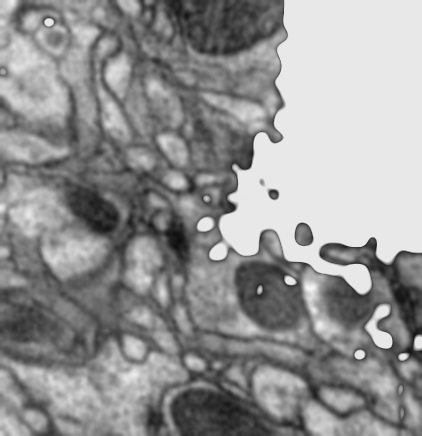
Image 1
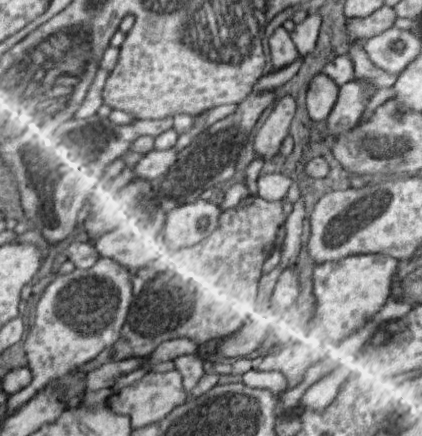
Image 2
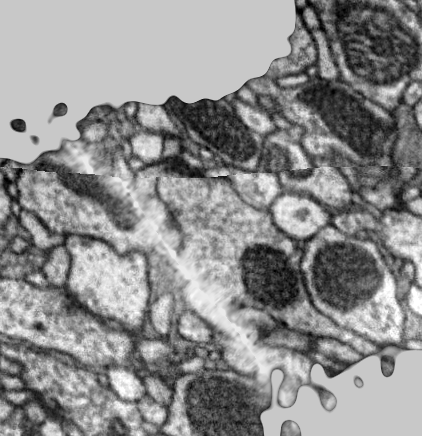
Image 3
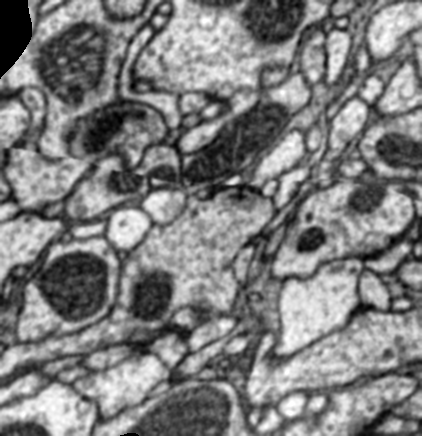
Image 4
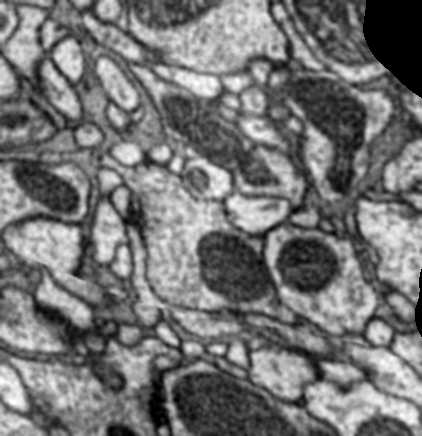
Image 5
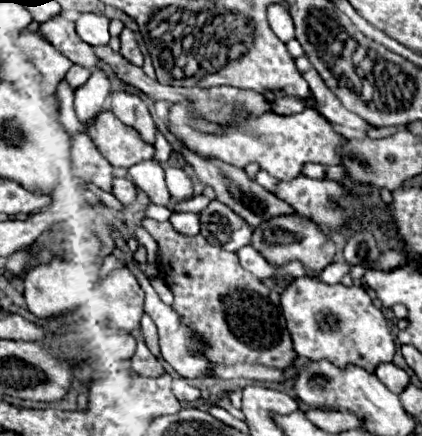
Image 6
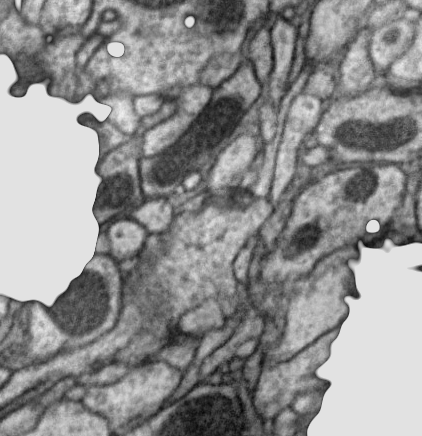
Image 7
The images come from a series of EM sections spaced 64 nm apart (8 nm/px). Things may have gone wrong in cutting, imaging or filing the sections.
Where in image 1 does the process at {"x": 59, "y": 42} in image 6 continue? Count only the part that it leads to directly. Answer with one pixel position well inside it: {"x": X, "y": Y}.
{"x": 97, "y": 9}

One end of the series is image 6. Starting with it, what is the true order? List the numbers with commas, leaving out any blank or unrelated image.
6, 1, 5, 2, 3, 4, 7

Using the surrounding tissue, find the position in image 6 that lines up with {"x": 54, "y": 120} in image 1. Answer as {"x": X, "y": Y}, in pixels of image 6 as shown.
{"x": 34, "y": 168}

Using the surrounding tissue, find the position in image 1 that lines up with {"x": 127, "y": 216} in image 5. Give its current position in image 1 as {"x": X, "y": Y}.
{"x": 167, "y": 240}

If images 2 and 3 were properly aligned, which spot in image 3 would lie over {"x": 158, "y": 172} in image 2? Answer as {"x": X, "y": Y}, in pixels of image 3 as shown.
{"x": 262, "y": 133}

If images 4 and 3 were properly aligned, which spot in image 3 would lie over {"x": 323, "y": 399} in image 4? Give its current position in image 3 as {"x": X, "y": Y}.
{"x": 97, "y": 379}

